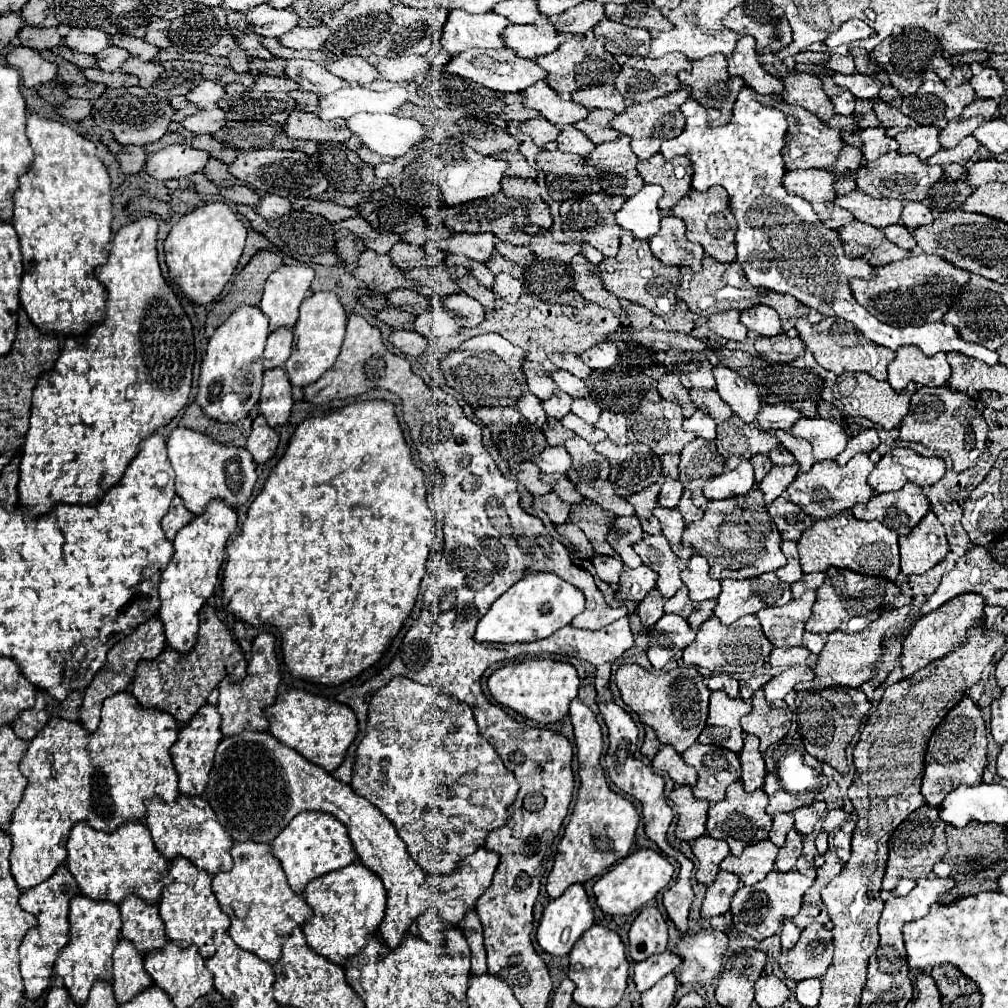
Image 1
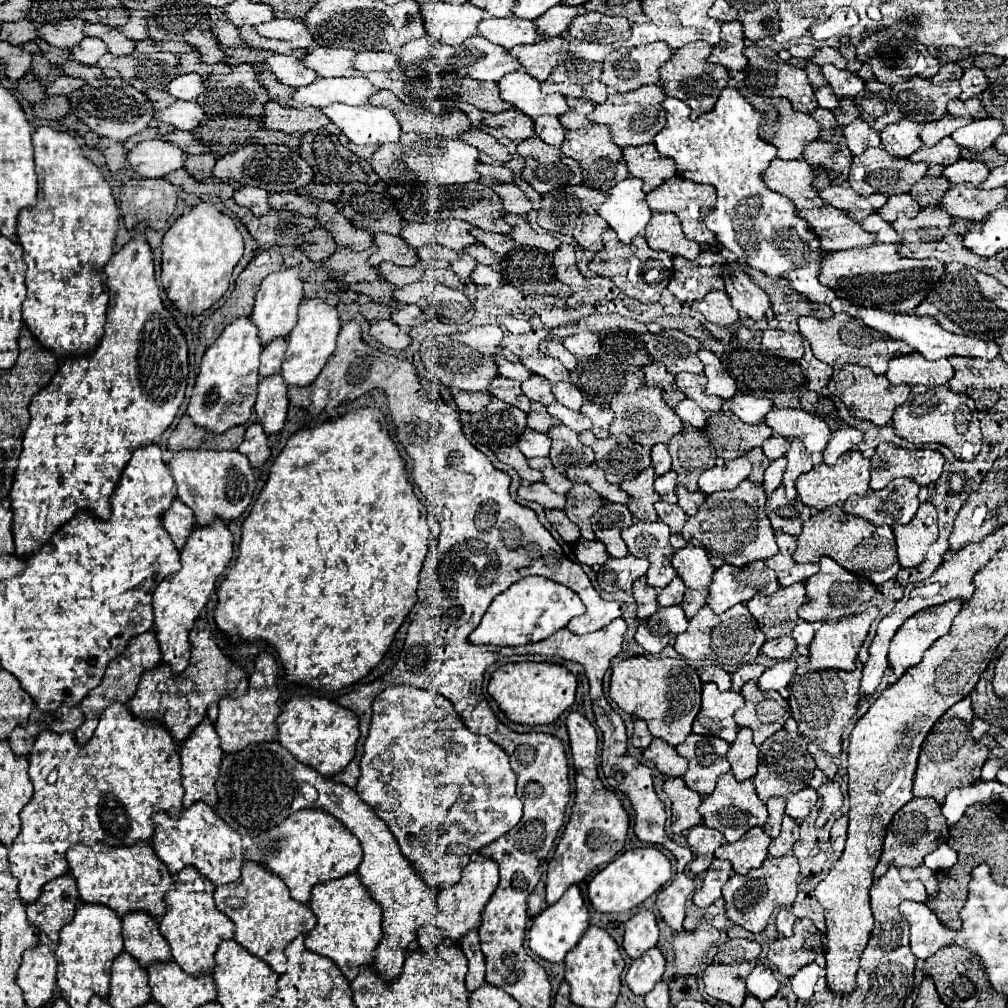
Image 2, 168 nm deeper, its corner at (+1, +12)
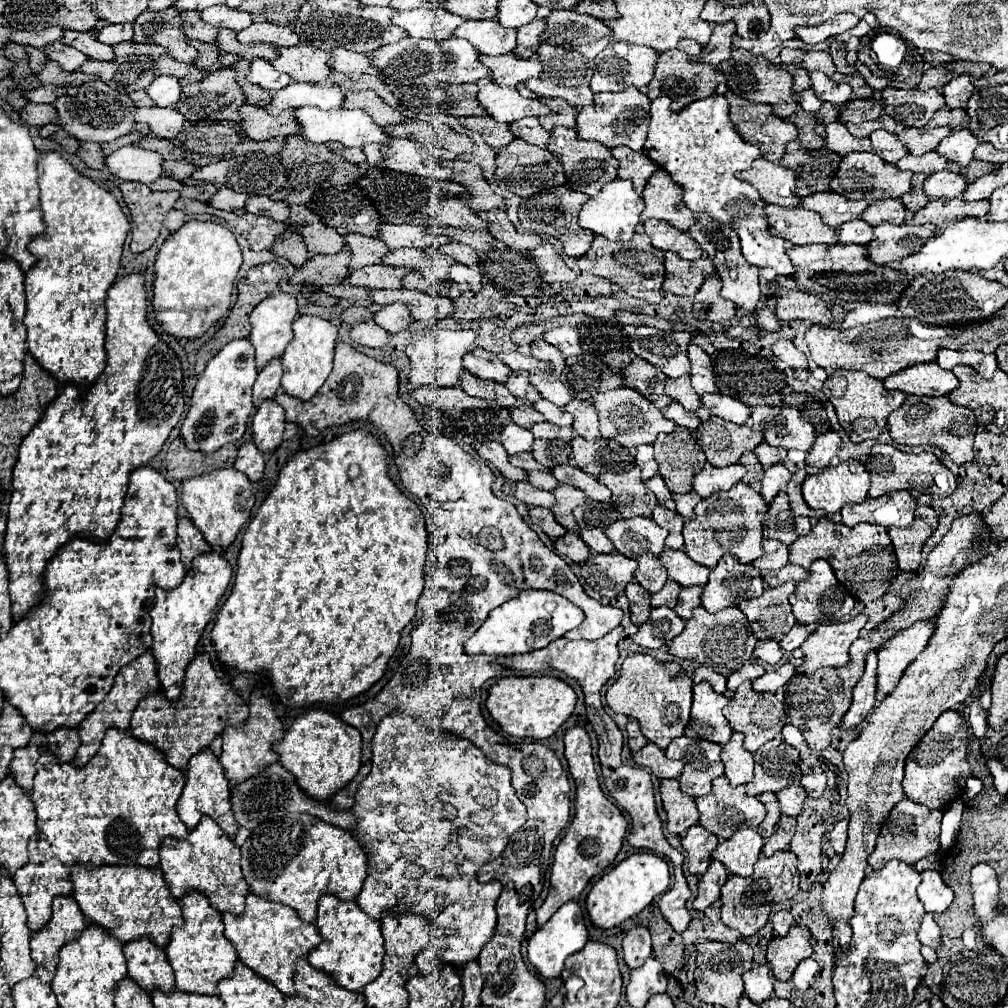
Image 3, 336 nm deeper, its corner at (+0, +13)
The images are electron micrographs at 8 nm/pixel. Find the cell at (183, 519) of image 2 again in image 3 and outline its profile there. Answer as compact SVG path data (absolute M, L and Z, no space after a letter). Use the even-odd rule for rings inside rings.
M181 518L177 526L177 544L181 550L181 560L185 564L185 570L191 570L191 562L205 554L211 552L211 546L205 542L203 534L191 524L189 518Z

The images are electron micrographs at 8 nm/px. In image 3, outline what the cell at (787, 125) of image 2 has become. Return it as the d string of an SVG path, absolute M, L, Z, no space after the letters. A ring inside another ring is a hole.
M725 92L725 98L729 102L731 124L737 128L737 134L745 142L761 146L761 156L765 160L779 162L785 154L787 142L797 138L797 126L773 116L771 108L765 104L753 104L733 92Z

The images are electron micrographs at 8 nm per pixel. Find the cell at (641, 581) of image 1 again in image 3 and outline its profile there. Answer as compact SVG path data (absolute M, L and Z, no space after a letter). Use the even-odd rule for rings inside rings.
M619 552L589 554L581 564L583 580L601 596L615 598L633 580L635 560L625 558Z

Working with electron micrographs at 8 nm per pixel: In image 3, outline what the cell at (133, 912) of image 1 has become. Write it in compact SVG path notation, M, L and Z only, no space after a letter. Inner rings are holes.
M147 938L135 940L125 948L127 970L129 978L135 980L143 990L153 992L173 992L175 990L175 976L173 968L167 962L165 950L151 944Z

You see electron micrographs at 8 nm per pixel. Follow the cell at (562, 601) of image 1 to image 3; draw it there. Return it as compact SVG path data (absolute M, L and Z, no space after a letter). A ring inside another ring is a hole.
M525 590L515 600L509 600L495 608L483 626L465 642L469 656L487 654L487 656L511 656L527 654L539 648L545 648L549 642L561 638L565 632L577 628L583 622L583 610L575 608L563 596L547 590Z

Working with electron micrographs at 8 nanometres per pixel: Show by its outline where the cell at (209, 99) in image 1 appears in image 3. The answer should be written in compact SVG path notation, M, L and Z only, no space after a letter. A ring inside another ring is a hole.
M157 76L147 88L145 92L149 94L149 98L161 106L161 108L167 108L167 106L175 106L177 100L181 98L181 84L179 80L175 80L173 76Z

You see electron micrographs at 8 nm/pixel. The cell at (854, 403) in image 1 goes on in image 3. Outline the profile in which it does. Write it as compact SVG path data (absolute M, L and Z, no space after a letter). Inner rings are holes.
M839 370L839 372L833 372L831 376L827 376L823 390L837 410L839 424L849 434L849 440L855 444L869 440L869 438L877 438L887 424L889 414L893 410L897 410L905 400L903 392L885 390L881 380L875 380L873 376L869 376L865 372L849 372L849 370Z

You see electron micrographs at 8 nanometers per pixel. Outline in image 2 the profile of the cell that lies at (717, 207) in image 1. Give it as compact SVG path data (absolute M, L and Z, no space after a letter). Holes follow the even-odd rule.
M672 177L670 181L666 181L666 185L660 185L658 191L654 193L648 193L646 195L646 201L650 205L652 211L672 211L678 215L680 223L682 223L682 229L684 229L684 235L700 245L708 245L708 243L714 243L716 241L716 235L708 231L704 219L706 215L714 209L716 205L716 187L714 185L700 185L700 183L692 183L692 181L686 181L682 177Z

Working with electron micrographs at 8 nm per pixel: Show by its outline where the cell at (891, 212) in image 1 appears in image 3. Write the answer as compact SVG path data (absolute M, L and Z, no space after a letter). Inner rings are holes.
M817 192L817 194L803 198L801 206L805 210L817 212L827 226L837 228L843 222L859 218L859 214L863 212L863 208L869 206L869 202L867 200L847 200L845 196L839 196L833 192Z

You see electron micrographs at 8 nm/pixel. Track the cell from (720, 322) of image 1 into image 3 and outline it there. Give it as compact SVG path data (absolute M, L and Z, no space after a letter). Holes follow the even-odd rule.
M705 276L699 292L693 296L693 314L695 318L723 322L735 318L735 304L725 300L721 294L721 280L719 276Z

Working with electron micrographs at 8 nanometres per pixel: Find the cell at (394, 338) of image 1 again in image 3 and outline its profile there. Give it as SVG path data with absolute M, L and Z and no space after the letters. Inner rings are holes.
M373 320L355 324L351 328L351 340L357 342L357 344L361 344L361 346L383 348L387 344L387 338L389 338L389 334L383 332L383 328L379 328Z

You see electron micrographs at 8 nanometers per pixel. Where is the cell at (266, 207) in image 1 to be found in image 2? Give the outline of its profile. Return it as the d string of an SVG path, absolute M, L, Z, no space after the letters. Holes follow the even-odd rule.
M242 187L242 189L236 189L232 199L238 205L248 207L254 215L266 215L272 209L268 203L268 197L270 197L270 193L260 187Z

